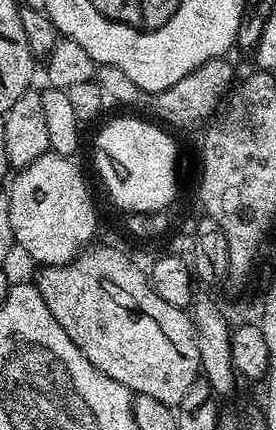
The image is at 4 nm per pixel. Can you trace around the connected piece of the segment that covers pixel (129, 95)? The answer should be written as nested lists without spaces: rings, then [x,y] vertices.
[[[223,57],[220,59],[209,59],[199,69],[193,70],[187,77],[177,81],[175,85],[168,86],[167,89],[157,92],[139,89],[131,81],[131,77],[127,77],[118,66],[110,63],[100,64],[95,76],[95,82],[98,83],[101,91],[104,92],[110,102],[115,101],[121,105],[138,106],[147,111],[145,112],[146,114],[155,115],[153,117],[163,122],[166,126],[179,129],[195,129],[198,126],[199,129],[204,126],[213,117],[211,107],[215,105],[217,97],[225,97],[234,81],[233,69],[227,59]]]

